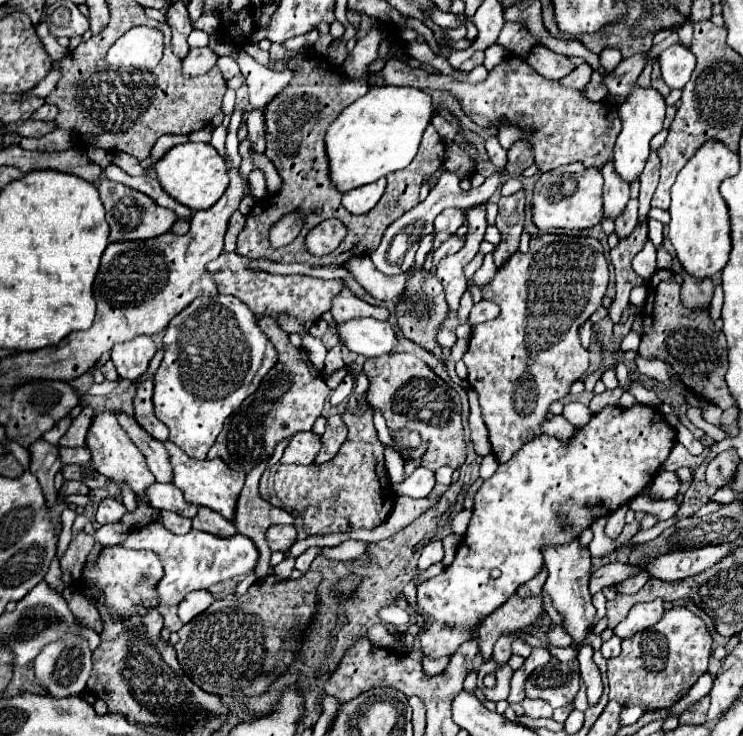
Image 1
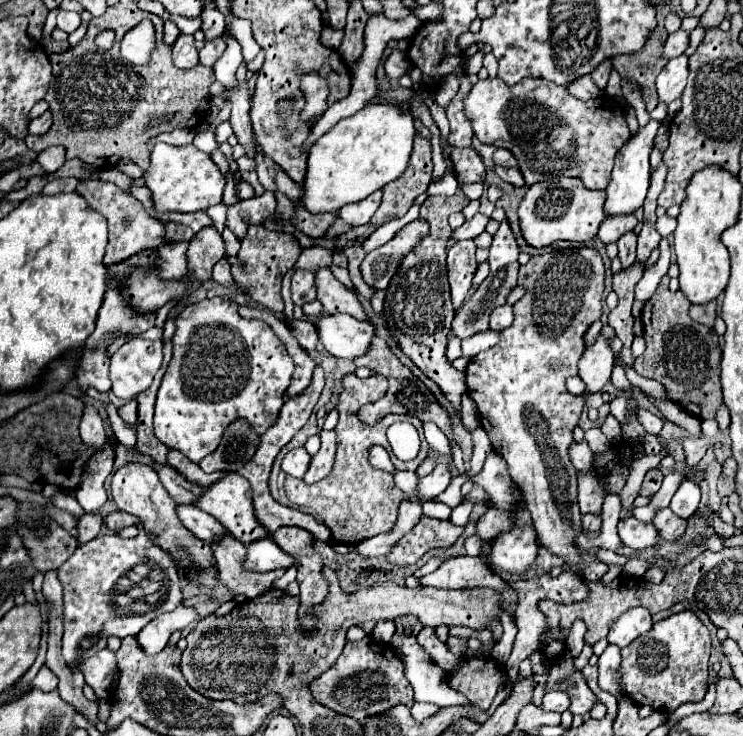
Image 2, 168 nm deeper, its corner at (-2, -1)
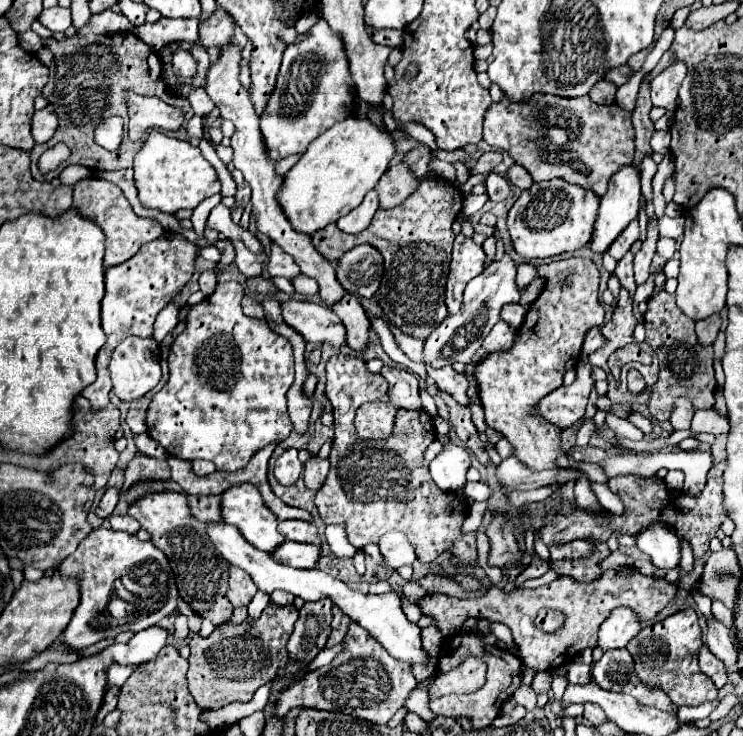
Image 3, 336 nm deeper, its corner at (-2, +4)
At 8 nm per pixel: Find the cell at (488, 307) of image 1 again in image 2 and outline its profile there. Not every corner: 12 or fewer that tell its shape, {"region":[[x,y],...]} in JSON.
{"region":[[503,304],[491,314],[491,328],[513,324],[513,308]]}

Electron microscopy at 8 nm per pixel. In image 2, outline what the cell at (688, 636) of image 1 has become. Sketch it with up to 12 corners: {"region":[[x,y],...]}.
{"region":[[691,610],[621,650],[621,686],[659,712],[701,702],[709,630]]}

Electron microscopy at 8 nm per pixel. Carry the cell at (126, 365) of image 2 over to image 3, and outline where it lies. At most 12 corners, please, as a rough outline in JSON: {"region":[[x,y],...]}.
{"region":[[127,337],[111,357],[113,393],[133,401],[161,379],[153,337]]}

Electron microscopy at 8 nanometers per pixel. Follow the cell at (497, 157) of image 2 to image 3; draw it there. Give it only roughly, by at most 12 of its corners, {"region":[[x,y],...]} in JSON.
{"region":[[501,151],[483,153],[471,173],[489,173],[501,161]]}

